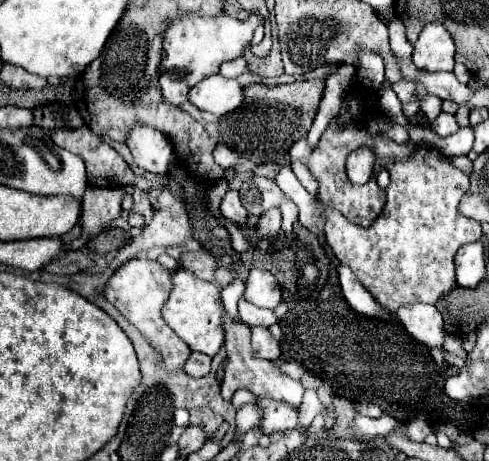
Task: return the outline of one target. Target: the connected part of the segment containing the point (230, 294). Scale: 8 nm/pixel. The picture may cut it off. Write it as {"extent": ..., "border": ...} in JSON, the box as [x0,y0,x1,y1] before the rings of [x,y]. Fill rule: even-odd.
{"extent":[222,280,244,320],"border":[[[236,280],[236,282],[232,282],[230,286],[226,286],[222,290],[222,304],[224,304],[224,308],[226,308],[226,312],[232,320],[240,320],[236,304],[238,304],[242,294],[244,294],[244,282],[242,280]]]}

